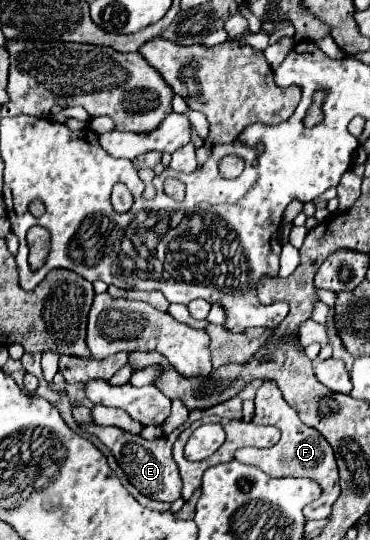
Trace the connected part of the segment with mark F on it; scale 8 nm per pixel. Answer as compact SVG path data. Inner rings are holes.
M264 381L256 395L256 413L252 419L256 425L276 425L282 431L282 439L270 447L270 449L238 449L236 457L242 463L250 463L260 467L270 477L308 477L320 483L322 495L320 499L312 501L304 507L306 519L326 519L332 513L332 505L340 495L340 483L338 483L338 467L334 459L334 451L328 445L328 441L312 427L304 425L298 419L298 413L284 401L280 389L272 381Z

